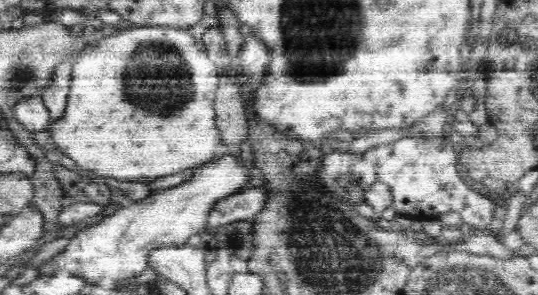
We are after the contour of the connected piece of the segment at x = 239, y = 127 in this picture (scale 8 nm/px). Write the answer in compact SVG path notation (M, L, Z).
M226 71L219 77L215 97L216 119L224 138L224 148L247 146L249 128L245 103L240 97L238 84L230 80Z

